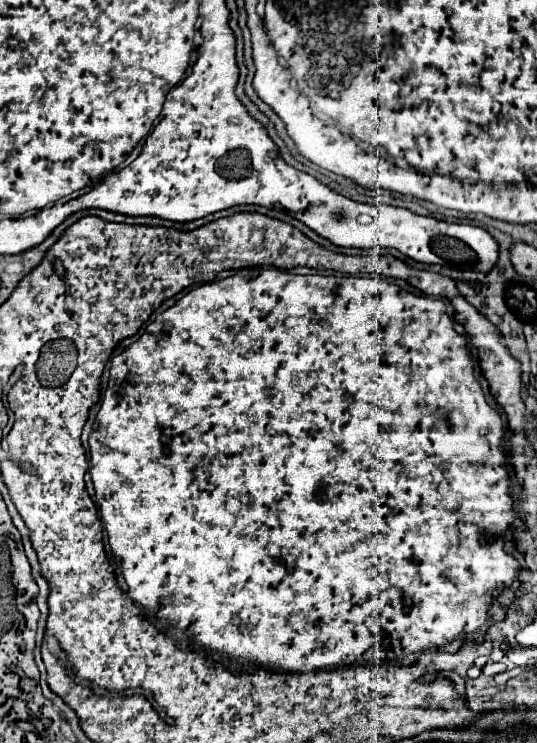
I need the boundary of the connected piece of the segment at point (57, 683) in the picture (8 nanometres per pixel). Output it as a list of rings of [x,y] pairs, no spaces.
[[[42,645],[42,659],[46,665],[47,683],[54,693],[60,697],[64,697],[64,701],[68,703],[68,675],[64,673],[64,667],[58,663],[56,657],[52,657],[46,649],[46,645]]]

